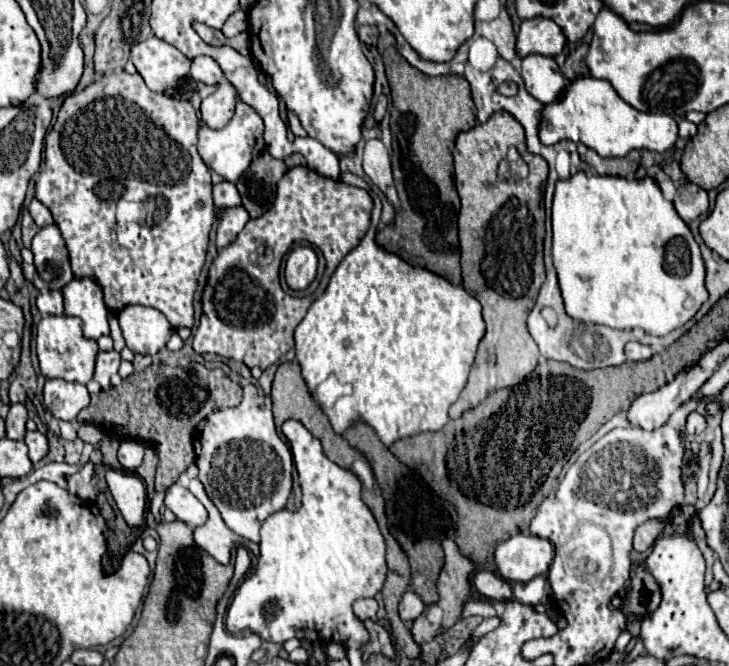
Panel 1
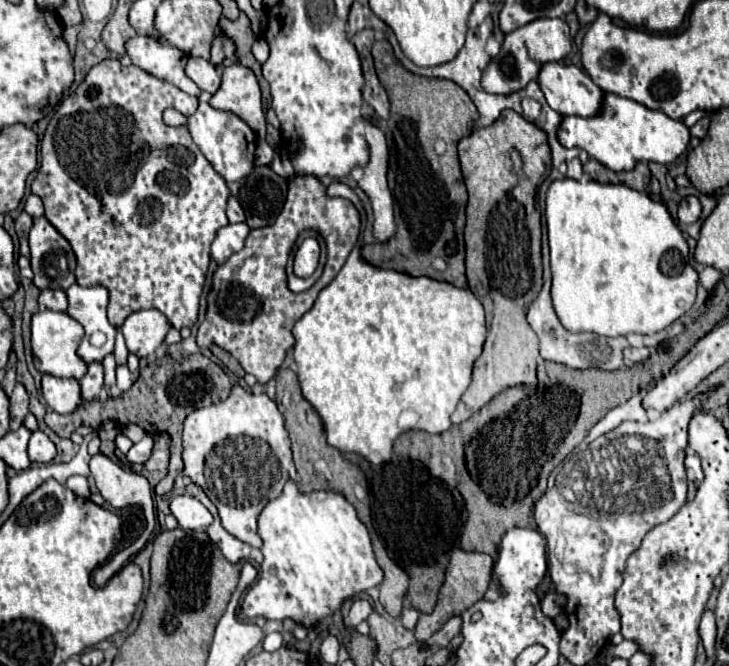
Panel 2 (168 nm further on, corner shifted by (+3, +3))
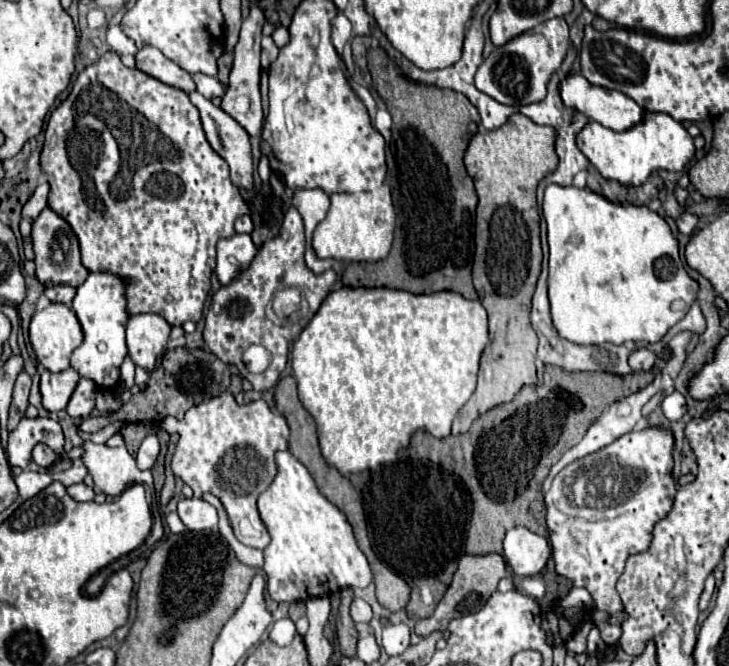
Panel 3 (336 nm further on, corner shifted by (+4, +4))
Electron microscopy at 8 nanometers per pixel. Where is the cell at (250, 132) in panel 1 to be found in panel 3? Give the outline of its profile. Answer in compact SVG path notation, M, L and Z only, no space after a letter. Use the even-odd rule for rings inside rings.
M192 92L192 94L190 94L190 100L192 100L192 104L198 106L198 110L200 110L202 124L204 124L204 132L206 132L206 138L208 138L210 146L228 162L232 182L234 182L238 188L252 190L252 188L254 188L254 178L252 178L252 174L254 174L254 162L252 162L252 147L248 132L220 107L212 104L210 100L206 102L206 98L204 98L202 94Z

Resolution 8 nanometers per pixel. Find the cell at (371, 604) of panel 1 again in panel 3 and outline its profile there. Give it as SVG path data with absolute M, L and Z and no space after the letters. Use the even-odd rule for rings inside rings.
M354 598L352 606L350 606L350 616L356 624L358 622L370 622L372 620L372 608L370 608L368 602L364 602L360 598Z

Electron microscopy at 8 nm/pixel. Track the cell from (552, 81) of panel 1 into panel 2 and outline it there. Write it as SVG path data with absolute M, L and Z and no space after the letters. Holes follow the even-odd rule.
M557 61L543 63L537 83L549 107L561 115L591 117L599 113L603 91L575 65L563 65Z

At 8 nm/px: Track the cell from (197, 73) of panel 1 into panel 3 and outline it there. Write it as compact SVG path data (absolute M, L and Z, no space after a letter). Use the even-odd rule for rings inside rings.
M194 74L192 76L196 82L196 90L204 96L204 98L220 98L224 94L224 86L220 84L218 78L214 76L206 76L206 74Z

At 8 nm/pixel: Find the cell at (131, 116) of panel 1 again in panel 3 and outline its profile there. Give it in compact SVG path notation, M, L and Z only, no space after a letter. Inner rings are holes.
M106 52L96 64L86 66L78 74L68 98L52 112L52 116L48 120L48 128L46 128L44 150L42 150L42 170L48 174L48 182L50 182L48 204L50 204L50 208L54 208L54 212L58 212L74 228L74 232L80 240L82 264L90 272L112 272L116 276L132 280L132 286L128 288L128 312L132 316L144 314L144 312L160 314L162 318L166 318L166 322L170 326L182 326L188 320L198 322L202 318L204 300L210 292L210 276L216 266L216 242L220 238L232 238L236 234L236 230L234 230L236 218L248 214L250 208L244 202L244 198L240 196L240 190L232 184L230 170L226 168L226 162L210 148L210 144L204 136L202 124L200 124L198 108L190 102L186 92L172 88L172 86L166 86L164 82L160 82L160 80L156 80L136 68L126 68L120 62L120 56L116 52Z

